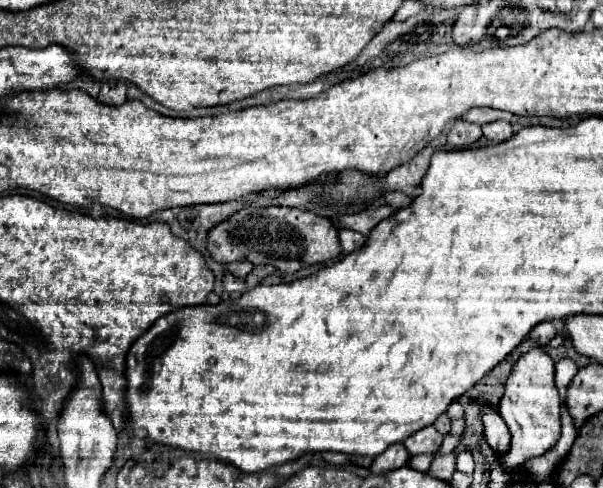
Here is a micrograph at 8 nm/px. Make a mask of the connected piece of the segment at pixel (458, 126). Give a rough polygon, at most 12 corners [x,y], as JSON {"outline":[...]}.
{"outline":[[456,121],[448,133],[454,147],[470,147],[482,139],[480,125]]}

